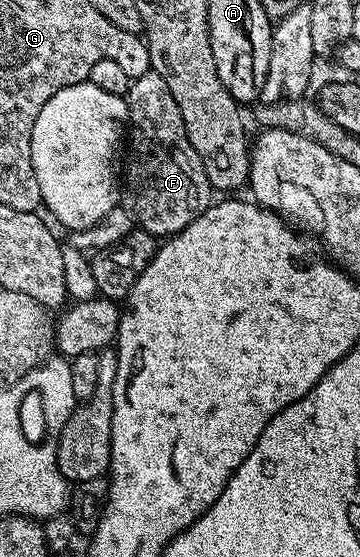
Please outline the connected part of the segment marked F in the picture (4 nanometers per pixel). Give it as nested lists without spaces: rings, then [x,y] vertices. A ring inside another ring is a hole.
[[[151,70],[135,77],[129,83],[126,99],[132,153],[129,156],[127,153],[126,171],[122,176],[122,206],[141,229],[157,238],[171,238],[182,229],[188,228],[194,218],[198,218],[209,208],[214,200],[214,189],[206,178],[206,170],[194,146],[190,146],[190,138],[182,122],[182,110],[178,110],[178,102],[174,102],[174,94],[170,94],[166,78]]]

